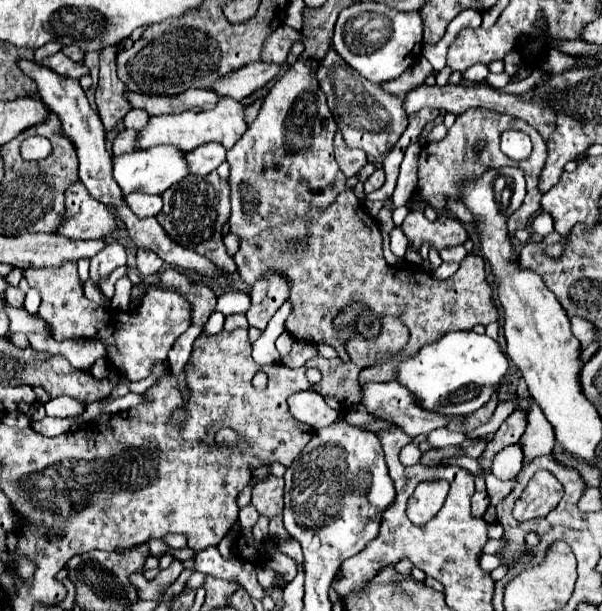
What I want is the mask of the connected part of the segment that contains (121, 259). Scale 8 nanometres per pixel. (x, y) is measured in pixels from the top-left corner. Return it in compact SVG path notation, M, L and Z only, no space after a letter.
M117 241L107 243L107 249L101 249L95 257L91 257L91 279L99 283L101 277L109 275L113 269L127 265L125 257L125 247Z

